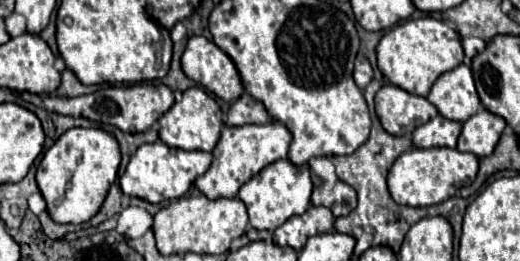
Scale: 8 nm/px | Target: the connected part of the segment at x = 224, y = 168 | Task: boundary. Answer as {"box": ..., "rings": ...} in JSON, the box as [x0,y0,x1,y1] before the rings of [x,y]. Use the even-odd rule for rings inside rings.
{"box":[195,121,291,199],"rings":[[[269,121],[265,125],[243,125],[243,127],[225,127],[217,147],[213,149],[213,163],[205,175],[195,181],[195,187],[209,199],[235,197],[243,183],[257,175],[263,167],[273,161],[285,159],[291,145],[291,133],[285,125]]]}

